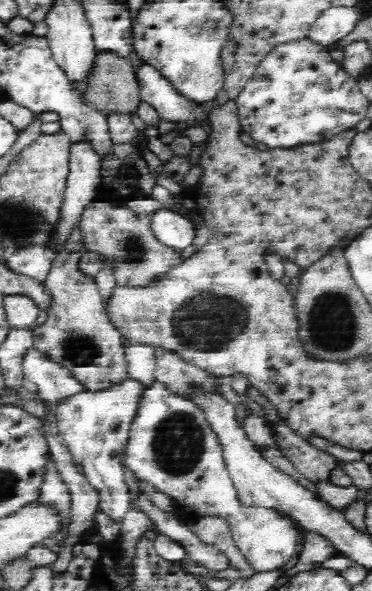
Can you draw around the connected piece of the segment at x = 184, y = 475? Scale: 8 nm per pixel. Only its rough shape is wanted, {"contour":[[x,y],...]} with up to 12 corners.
{"contour":[[156,380],[124,459],[188,518],[224,518],[257,574],[305,530],[239,505],[197,405]]}

